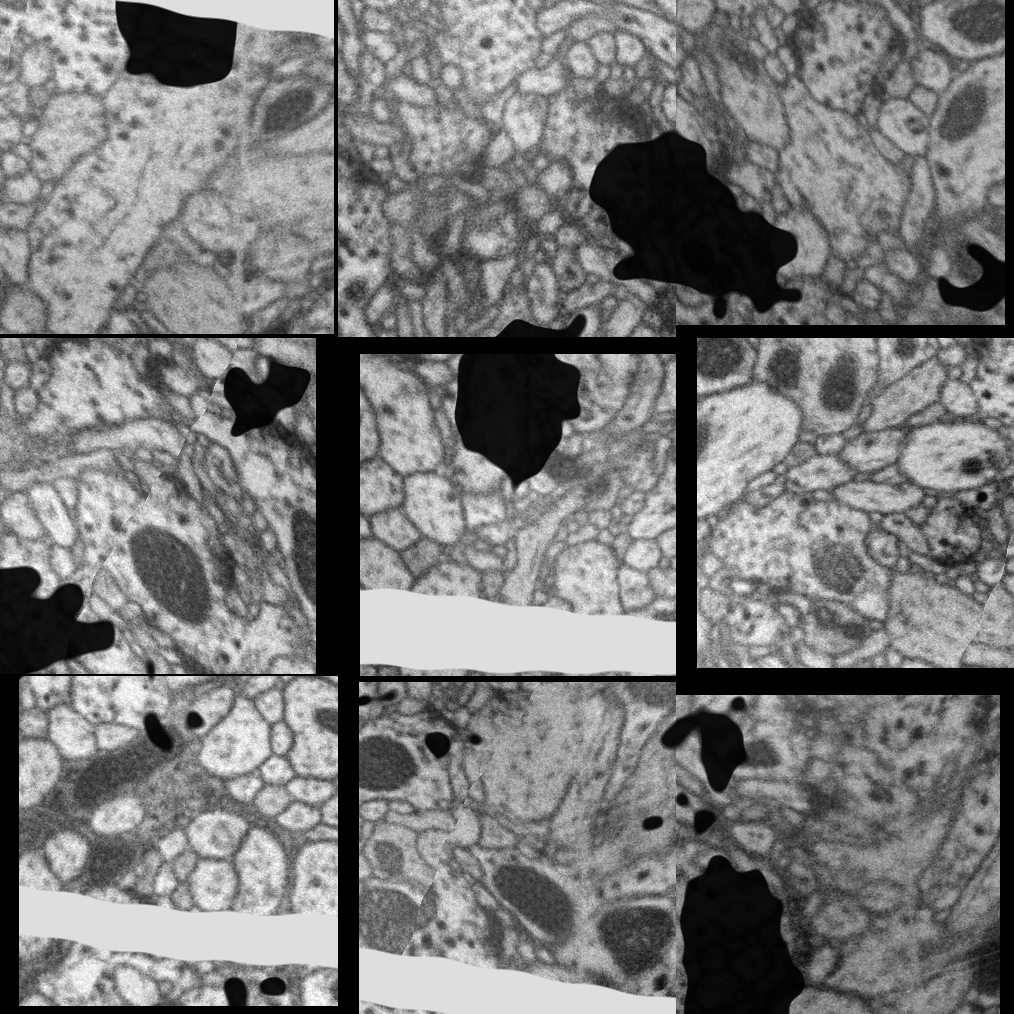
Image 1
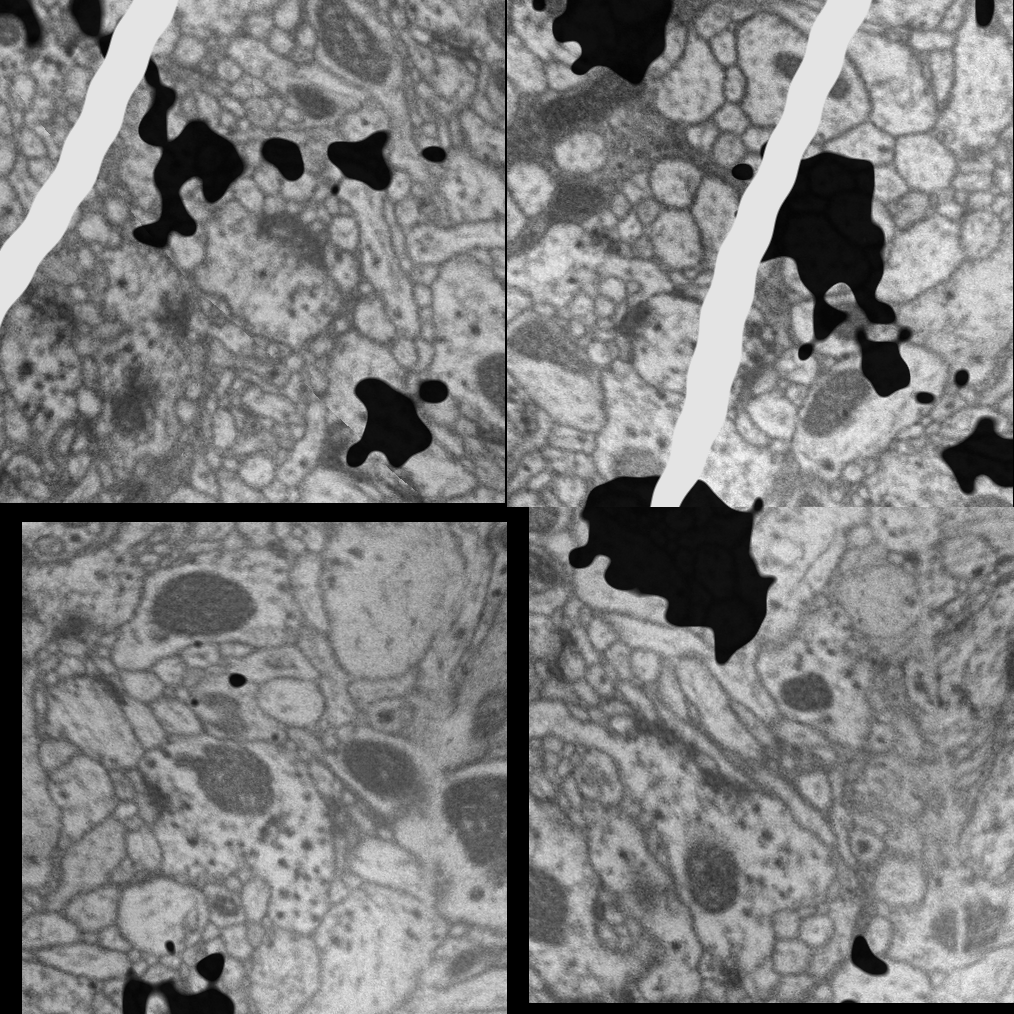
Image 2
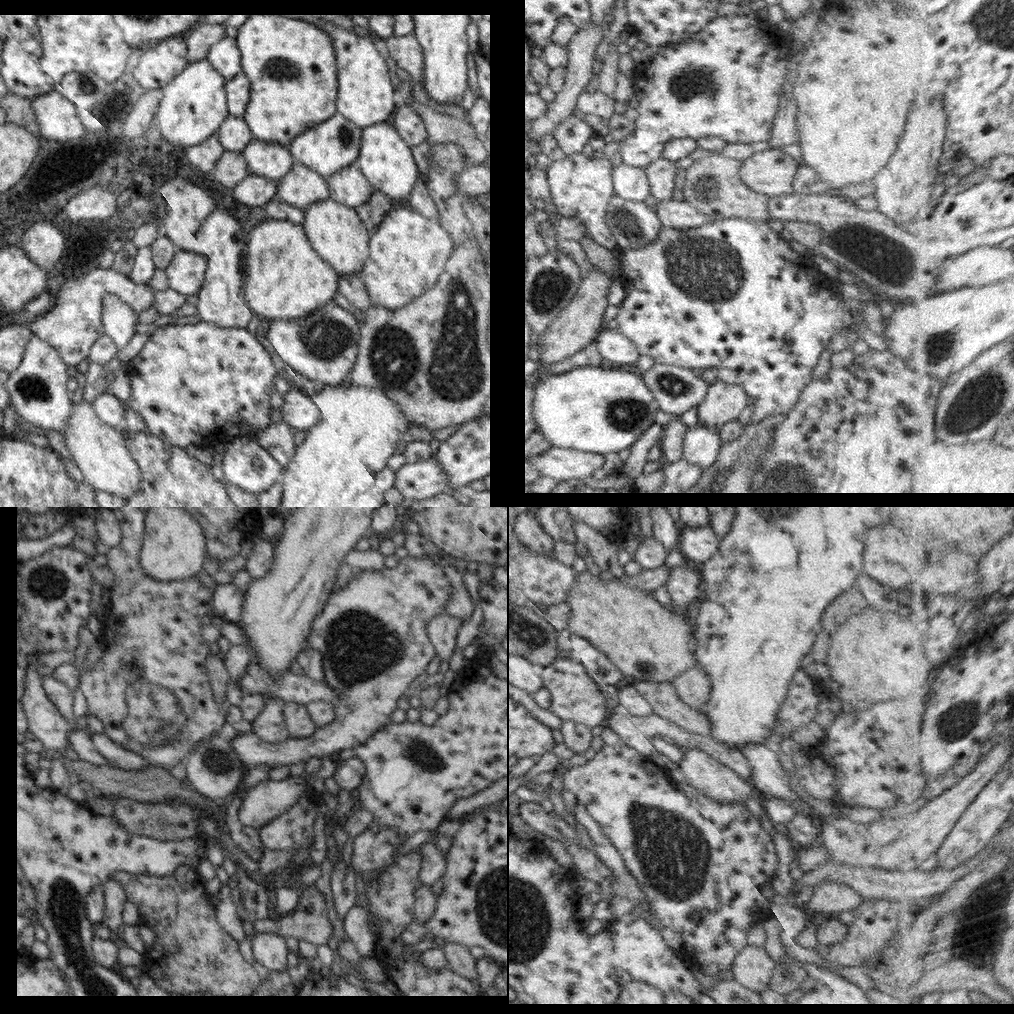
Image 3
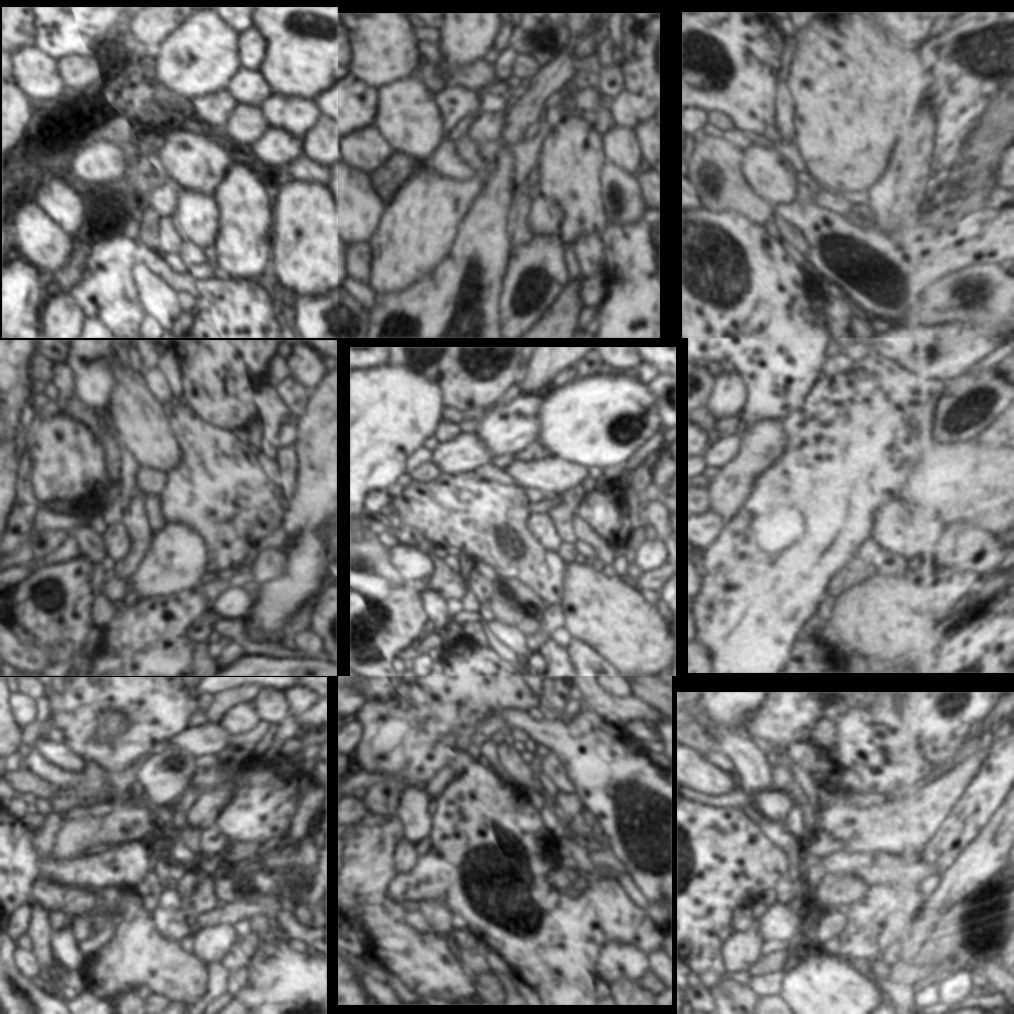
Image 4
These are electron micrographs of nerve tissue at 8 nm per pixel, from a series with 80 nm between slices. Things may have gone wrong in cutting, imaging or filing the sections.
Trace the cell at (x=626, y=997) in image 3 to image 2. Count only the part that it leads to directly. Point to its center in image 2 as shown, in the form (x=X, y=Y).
(x=618, y=850)

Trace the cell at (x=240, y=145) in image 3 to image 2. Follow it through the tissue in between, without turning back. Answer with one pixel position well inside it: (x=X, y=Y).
(x=730, y=119)

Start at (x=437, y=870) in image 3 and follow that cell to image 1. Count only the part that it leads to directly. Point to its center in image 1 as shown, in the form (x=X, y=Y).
(x=46, y=501)

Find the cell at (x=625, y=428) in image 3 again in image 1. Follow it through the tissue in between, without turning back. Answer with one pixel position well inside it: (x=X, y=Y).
(x=963, y=456)

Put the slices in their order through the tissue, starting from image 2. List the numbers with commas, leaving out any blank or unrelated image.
2, 1, 4, 3

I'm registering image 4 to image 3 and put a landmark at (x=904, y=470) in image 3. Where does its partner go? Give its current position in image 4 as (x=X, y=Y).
(x=903, y=461)

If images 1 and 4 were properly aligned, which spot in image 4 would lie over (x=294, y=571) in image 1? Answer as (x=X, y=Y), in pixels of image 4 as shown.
(x=622, y=846)

